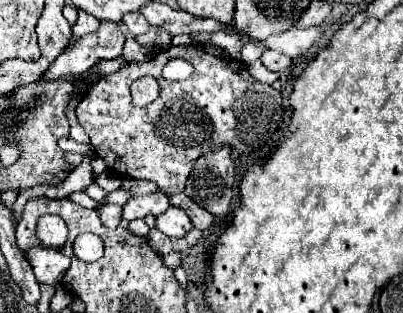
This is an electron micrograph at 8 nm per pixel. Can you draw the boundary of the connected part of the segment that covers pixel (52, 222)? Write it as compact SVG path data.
M47 214L47 216L39 218L37 234L39 234L39 240L43 240L45 246L59 248L67 240L67 226L59 216Z

